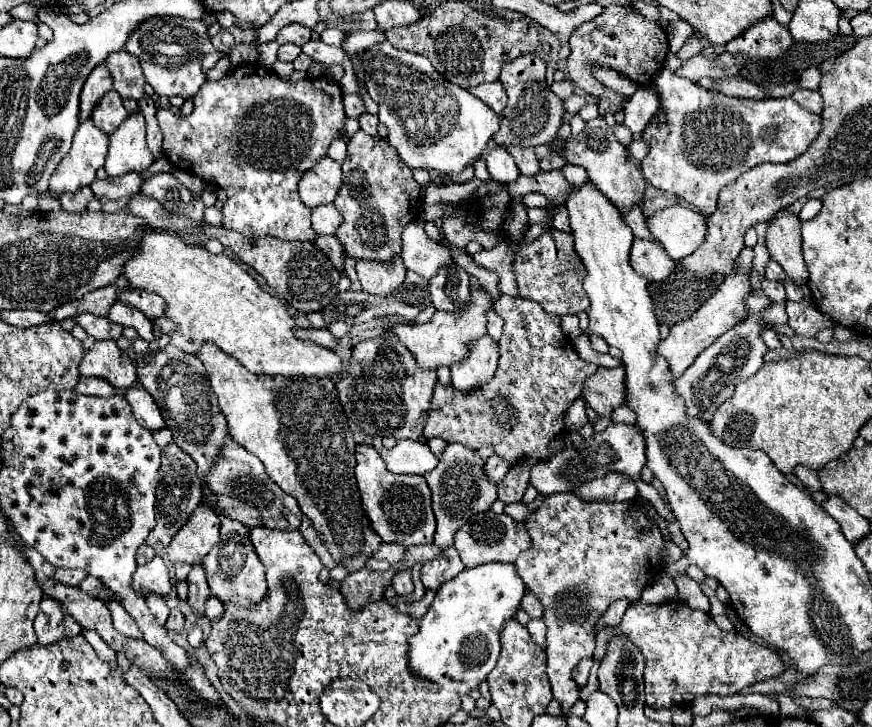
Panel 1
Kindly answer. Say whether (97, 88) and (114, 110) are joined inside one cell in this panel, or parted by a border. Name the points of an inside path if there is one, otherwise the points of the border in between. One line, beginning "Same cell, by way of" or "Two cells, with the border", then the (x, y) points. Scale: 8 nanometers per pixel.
Two cells, with the border (91, 120), (96, 105), (99, 105), (102, 97), (112, 90)

